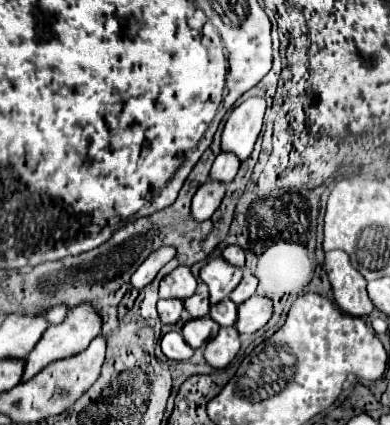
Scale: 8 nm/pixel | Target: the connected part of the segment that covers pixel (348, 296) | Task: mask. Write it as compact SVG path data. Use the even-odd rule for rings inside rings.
M329 251L325 253L325 271L331 281L333 297L337 307L353 317L365 317L373 311L373 303L367 297L367 281L359 271L351 267L347 253Z

